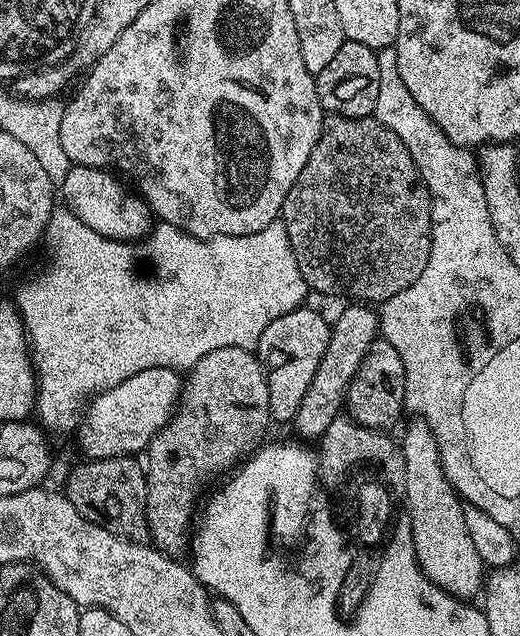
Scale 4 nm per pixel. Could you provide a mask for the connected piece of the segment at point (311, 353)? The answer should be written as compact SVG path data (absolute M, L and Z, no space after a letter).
M307 307L294 308L289 314L281 314L281 318L269 322L257 345L257 355L267 369L269 406L272 421L275 422L294 421L301 400L309 390L309 382L313 382L313 374L317 374L317 366L321 366L321 358L325 358L325 350L329 346L329 320Z

